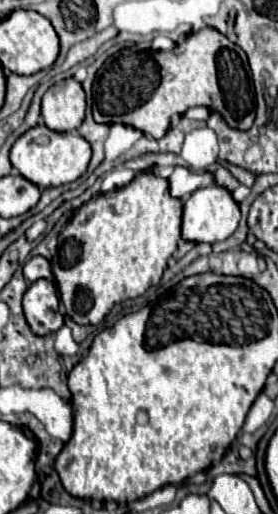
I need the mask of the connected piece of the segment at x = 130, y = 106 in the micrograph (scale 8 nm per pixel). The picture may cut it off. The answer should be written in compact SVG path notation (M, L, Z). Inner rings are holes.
M211 26L189 34L181 44L177 44L169 52L123 48L105 60L93 84L93 116L97 122L129 124L143 130L145 134L151 134L153 138L161 138L167 132L173 114L183 114L187 108L199 104L219 112L229 126L239 130L249 130L249 126L255 120L255 90L253 90L247 56L239 46L229 42L219 30Z

